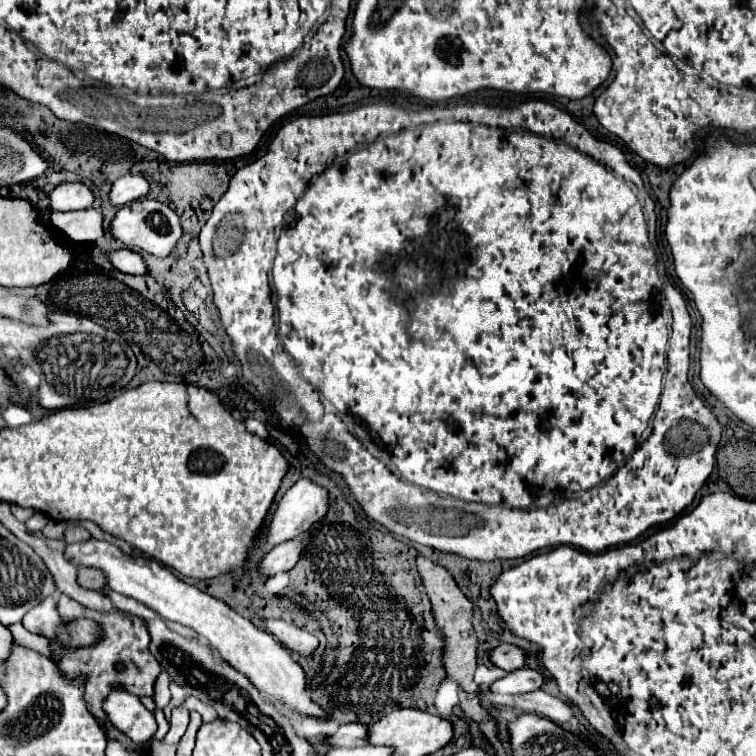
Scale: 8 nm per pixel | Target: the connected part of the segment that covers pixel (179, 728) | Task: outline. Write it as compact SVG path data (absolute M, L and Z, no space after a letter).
M175 708L173 716L171 716L171 728L167 732L167 736L163 738L165 744L177 744L179 738L185 734L189 724L189 712L185 708Z

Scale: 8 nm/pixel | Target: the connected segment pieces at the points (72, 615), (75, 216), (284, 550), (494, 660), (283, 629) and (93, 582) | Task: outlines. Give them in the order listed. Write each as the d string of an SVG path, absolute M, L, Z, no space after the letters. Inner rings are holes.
M61 594L59 602L57 602L57 610L59 610L63 624L71 624L73 620L79 620L79 618L89 618L89 620L97 622L97 626L101 628L101 640L97 640L95 644L85 646L85 648L61 646L55 640L49 640L51 658L55 660L55 664L59 664L59 670L65 676L85 678L83 698L85 698L87 710L91 716L95 716L103 724L107 740L121 740L121 744L125 744L125 748L141 752L141 748L137 744L133 744L127 736L121 736L121 732L117 732L117 728L113 728L113 724L109 724L109 720L103 712L103 702L109 696L109 692L113 692L115 688L123 688L135 696L153 696L153 686L155 686L157 676L161 674L161 666L157 664L153 654L149 654L149 632L147 632L145 624L141 622L139 616L133 616L133 614L127 614L125 618L121 618L115 614L107 616L107 614L89 610L65 594ZM131 618L133 618L133 622L131 622ZM117 662L123 662L127 668L123 672L117 672L115 670Z
M95 208L49 212L49 222L55 230L73 242L95 242L103 238L103 214Z
M283 542L283 544L275 546L275 548L273 548L269 554L265 554L265 556L261 558L261 562L259 562L259 572L261 572L261 576L271 578L271 576L275 576L275 574L279 574L279 572L291 570L291 568L297 564L297 560L299 560L301 550L303 550L303 546L301 546L299 542Z
M499 644L497 648L491 650L489 660L493 666L497 666L505 672L511 672L525 664L525 654L521 652L521 648L513 646L513 644Z
M265 620L265 628L279 642L283 642L289 650L293 650L297 654L303 654L303 656L311 654L319 644L313 634L309 634L307 630L297 628L293 624L287 624L283 620Z
M79 568L77 584L87 590L99 590L105 584L105 576L95 568Z

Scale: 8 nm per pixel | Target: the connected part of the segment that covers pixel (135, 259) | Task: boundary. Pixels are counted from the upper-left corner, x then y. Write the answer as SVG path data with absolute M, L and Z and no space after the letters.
M123 248L123 250L111 250L105 254L105 258L113 264L113 268L117 268L119 272L125 272L125 274L145 274L147 268L145 268L145 262L139 254Z

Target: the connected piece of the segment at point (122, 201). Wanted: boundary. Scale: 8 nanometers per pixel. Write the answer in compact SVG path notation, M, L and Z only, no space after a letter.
M125 174L121 178L117 178L111 184L109 190L109 202L113 206L125 206L133 200L139 200L141 196L145 196L149 192L149 182L143 176L133 176L133 174Z

